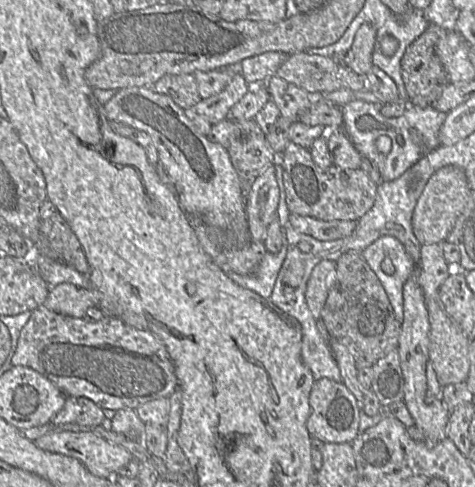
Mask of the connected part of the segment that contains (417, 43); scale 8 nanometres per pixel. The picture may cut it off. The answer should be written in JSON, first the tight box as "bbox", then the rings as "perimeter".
{"bbox":[401,24,450,108],"perimeter":[[[430,24],[427,30],[406,49],[401,59],[401,75],[404,82],[407,103],[411,106],[427,108],[433,106],[443,90],[450,84],[448,73],[436,54],[436,45],[446,31],[438,25]]]}

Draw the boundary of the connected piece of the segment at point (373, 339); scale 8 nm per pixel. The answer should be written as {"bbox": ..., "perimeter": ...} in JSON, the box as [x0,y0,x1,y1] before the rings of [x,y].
{"bbox":[317,252,401,369],"perimeter":[[[347,252],[335,262],[335,283],[329,291],[328,298],[321,311],[321,317],[317,320],[318,329],[327,342],[329,337],[335,338],[348,348],[354,358],[357,369],[359,367],[372,367],[390,351],[397,349],[401,323],[395,319],[387,293],[362,253]]]}

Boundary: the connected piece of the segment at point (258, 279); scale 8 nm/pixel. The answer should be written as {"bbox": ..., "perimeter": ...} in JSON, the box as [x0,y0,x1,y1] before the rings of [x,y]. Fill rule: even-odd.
{"bbox":[226,245,287,299],"perimeter":[[[284,245],[278,253],[266,251],[260,260],[255,273],[251,275],[240,275],[237,273],[226,273],[229,278],[244,289],[249,289],[269,299],[276,279],[287,256],[287,245]]]}

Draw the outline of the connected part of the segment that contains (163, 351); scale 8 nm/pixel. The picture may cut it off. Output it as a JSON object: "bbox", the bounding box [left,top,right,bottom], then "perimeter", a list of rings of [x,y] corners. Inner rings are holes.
{"bbox":[11,304,177,411],"perimeter":[[[44,304],[31,312],[22,328],[11,364],[35,370],[66,396],[84,397],[113,411],[169,398],[177,388],[168,351],[150,331],[136,329],[113,316],[89,322],[54,312]]]}

